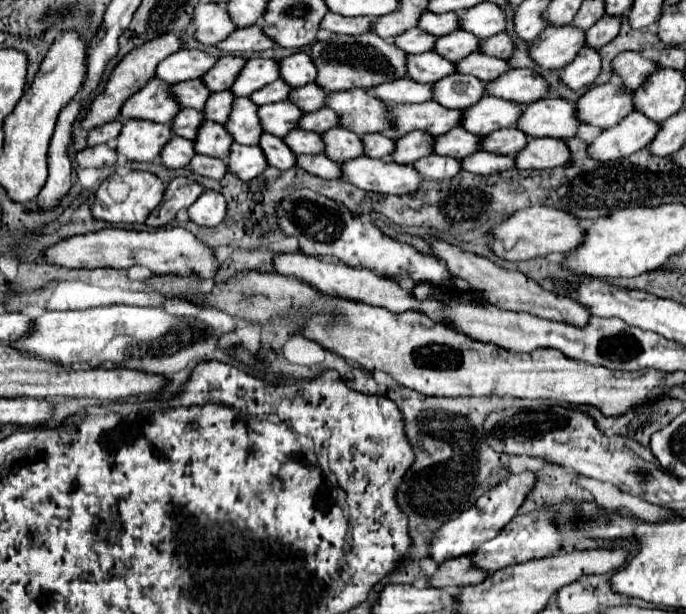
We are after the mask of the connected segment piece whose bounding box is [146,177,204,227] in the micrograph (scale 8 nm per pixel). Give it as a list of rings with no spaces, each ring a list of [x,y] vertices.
[[[176,177],[168,189],[162,205],[150,213],[146,223],[150,227],[164,227],[170,223],[180,209],[188,209],[200,195],[204,193],[204,187],[196,181],[188,181],[186,177]]]

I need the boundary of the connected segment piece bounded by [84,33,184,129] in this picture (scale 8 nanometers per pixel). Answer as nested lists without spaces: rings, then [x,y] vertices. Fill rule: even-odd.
[[[166,33],[166,35],[160,35],[160,37],[156,37],[154,41],[150,41],[150,43],[146,43],[146,45],[140,45],[138,49],[130,51],[130,53],[120,61],[120,65],[112,71],[110,81],[108,81],[104,93],[100,93],[100,95],[92,101],[90,111],[86,113],[86,119],[84,119],[84,127],[94,129],[94,127],[98,127],[98,125],[102,125],[102,123],[114,121],[114,119],[120,115],[124,101],[130,99],[134,93],[138,93],[138,91],[156,75],[158,63],[164,61],[168,55],[180,51],[182,47],[184,47],[184,43],[182,43],[180,37],[176,37],[174,33]]]

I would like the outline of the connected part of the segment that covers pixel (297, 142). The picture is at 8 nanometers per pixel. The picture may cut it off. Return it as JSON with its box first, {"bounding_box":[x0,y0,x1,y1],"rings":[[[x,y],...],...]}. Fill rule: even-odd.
{"bounding_box":[284,129,326,155],"rings":[[[294,129],[294,133],[288,133],[284,137],[284,141],[286,141],[286,145],[290,145],[290,149],[296,155],[300,155],[300,153],[320,155],[326,149],[320,133],[310,133],[310,131],[304,131],[304,129]]]}

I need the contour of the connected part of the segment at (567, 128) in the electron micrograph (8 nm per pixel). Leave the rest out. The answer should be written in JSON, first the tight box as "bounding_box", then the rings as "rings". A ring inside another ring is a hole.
{"bounding_box":[516,97,580,139],"rings":[[[544,97],[524,109],[516,127],[530,137],[570,139],[576,137],[580,125],[576,103],[562,97]]]}

